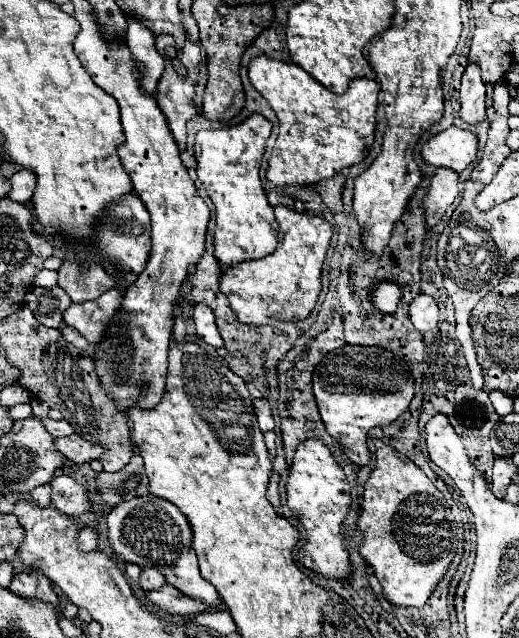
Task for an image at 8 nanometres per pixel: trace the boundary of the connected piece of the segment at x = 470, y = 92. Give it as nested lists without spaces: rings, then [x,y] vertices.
[[[468,65],[460,85],[460,119],[464,123],[482,123],[486,119],[486,105],[484,105],[484,81],[478,73],[478,65]]]

